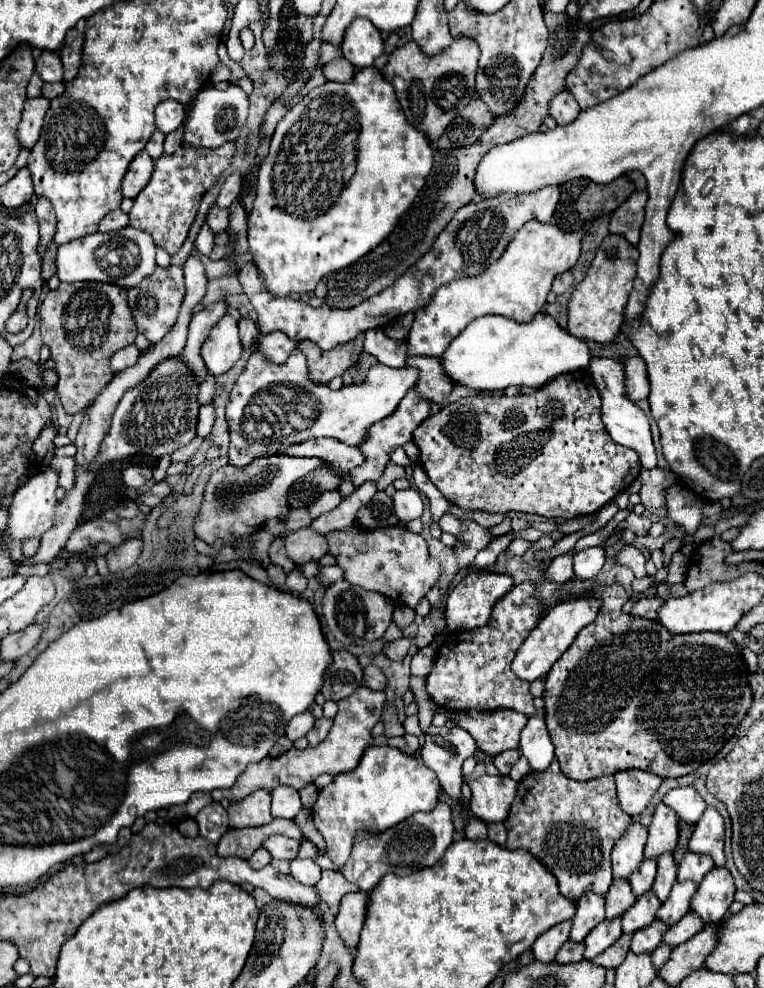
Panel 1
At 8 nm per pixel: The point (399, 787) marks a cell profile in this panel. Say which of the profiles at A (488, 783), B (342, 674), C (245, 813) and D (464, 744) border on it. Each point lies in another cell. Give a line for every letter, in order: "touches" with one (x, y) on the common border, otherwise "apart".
A: apart
B: apart
C: apart
D: touches (432, 770)

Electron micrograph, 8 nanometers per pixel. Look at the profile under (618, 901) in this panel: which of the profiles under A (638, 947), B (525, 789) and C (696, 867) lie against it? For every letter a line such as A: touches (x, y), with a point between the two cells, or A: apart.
A: apart
B: touches (609, 888)
C: apart

